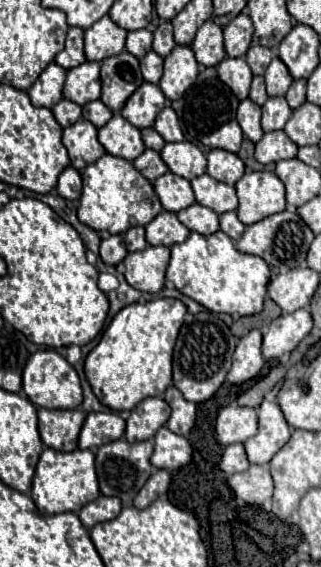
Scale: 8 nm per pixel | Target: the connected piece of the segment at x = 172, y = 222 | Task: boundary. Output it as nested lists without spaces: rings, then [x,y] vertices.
[[[161,211],[149,225],[145,225],[145,231],[149,245],[165,245],[165,247],[183,243],[189,235],[189,229],[177,219],[177,213],[169,211]]]

